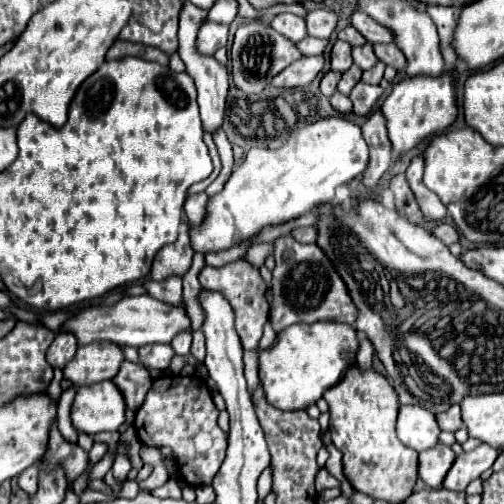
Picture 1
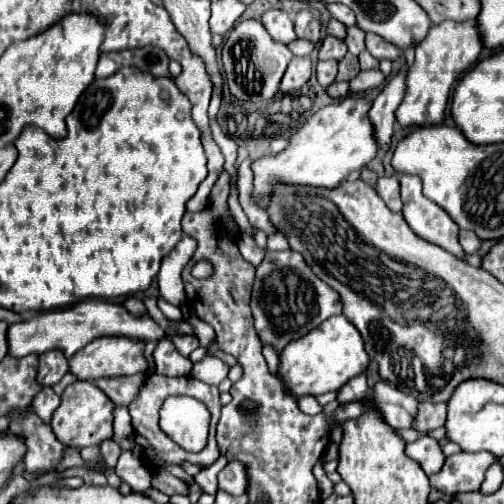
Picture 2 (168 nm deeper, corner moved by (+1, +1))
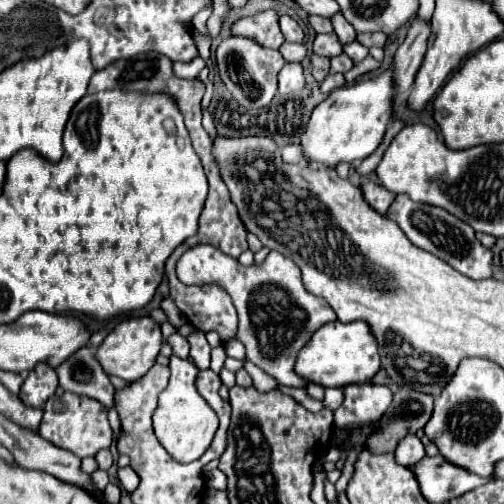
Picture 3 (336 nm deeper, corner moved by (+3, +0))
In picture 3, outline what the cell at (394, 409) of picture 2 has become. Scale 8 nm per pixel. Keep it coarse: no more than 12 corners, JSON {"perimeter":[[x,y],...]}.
{"perimeter":[[347,384],[335,426],[373,422],[393,392],[381,384]]}

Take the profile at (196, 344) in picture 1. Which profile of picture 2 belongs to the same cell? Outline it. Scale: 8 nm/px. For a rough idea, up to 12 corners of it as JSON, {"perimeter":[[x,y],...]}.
{"perimeter":[[195,335],[173,337],[177,351],[185,357],[199,347]]}

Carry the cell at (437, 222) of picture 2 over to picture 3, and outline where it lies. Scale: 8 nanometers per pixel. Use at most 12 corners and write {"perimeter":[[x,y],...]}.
{"perimeter":[[397,196],[385,216],[471,280],[493,252],[447,210]]}

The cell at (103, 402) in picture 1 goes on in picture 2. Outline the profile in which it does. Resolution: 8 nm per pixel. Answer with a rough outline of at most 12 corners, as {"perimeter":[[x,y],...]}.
{"perimeter":[[75,381],[51,419],[67,447],[113,435],[111,399]]}

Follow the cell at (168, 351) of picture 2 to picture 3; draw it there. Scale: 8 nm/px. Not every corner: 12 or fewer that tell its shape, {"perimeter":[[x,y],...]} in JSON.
{"perimeter":[[171,356],[155,434],[177,462],[209,448],[217,414],[193,362]]}

